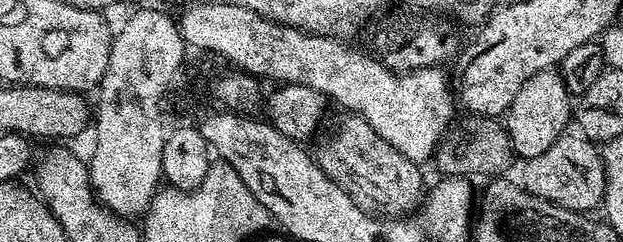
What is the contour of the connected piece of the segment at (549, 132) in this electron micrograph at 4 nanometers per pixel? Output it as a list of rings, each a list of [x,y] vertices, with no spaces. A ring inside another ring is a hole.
[[[548,69],[536,72],[519,88],[505,114],[505,125],[514,153],[523,160],[538,157],[566,133],[571,110],[571,94],[558,71]]]

